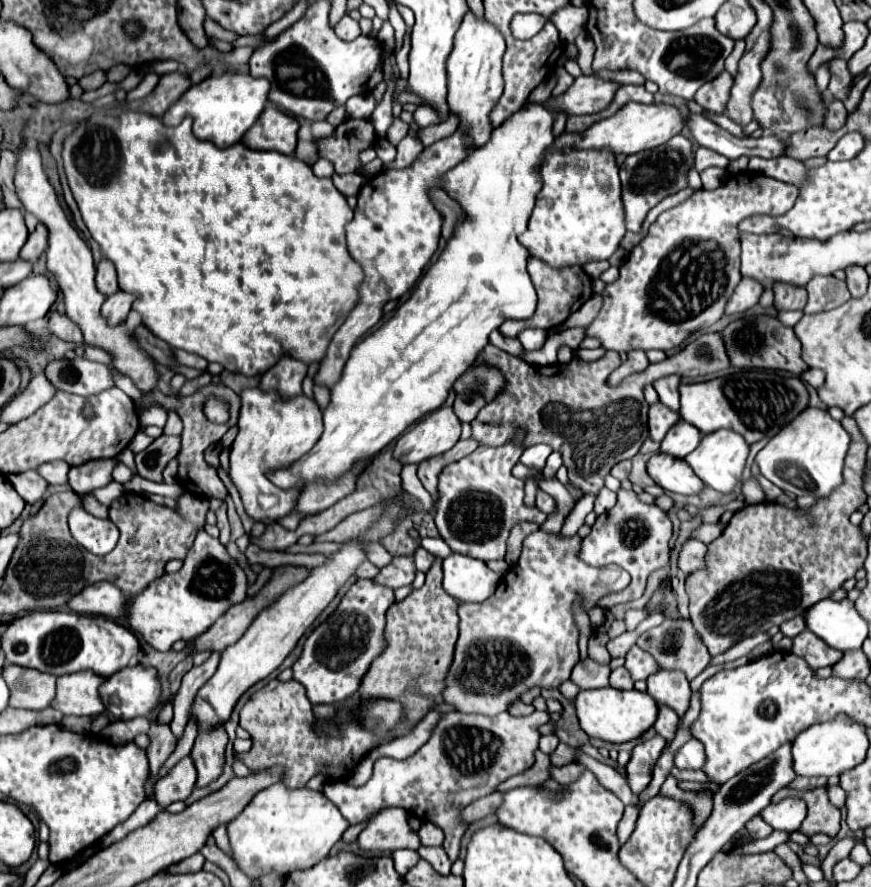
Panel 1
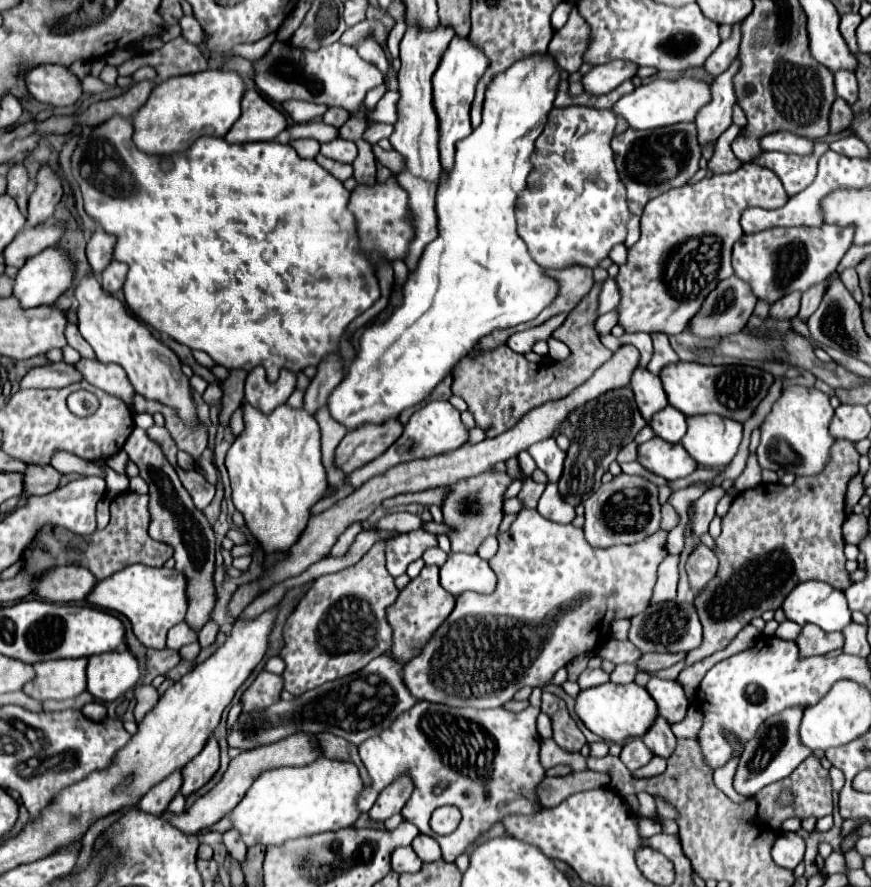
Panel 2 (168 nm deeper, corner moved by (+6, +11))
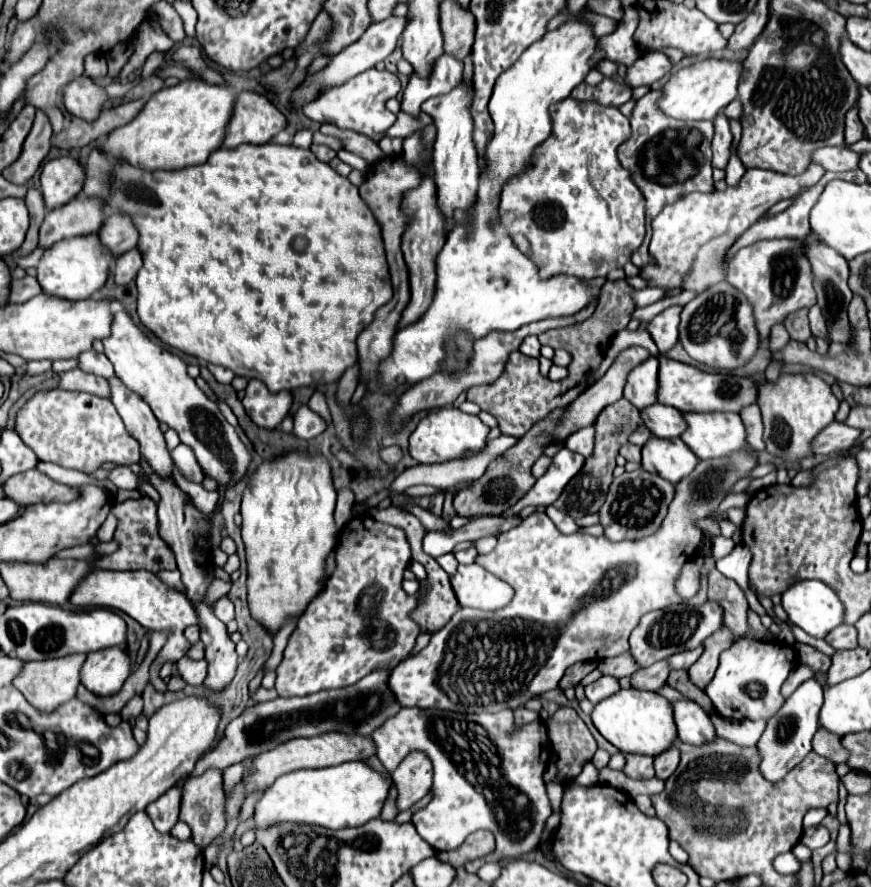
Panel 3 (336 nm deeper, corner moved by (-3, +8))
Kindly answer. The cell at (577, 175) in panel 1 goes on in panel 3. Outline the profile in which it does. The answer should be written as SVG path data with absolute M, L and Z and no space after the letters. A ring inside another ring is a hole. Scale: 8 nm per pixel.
M564 98L564 102L552 106L552 134L540 144L540 150L536 150L528 174L512 178L500 192L500 224L508 230L516 248L528 254L534 266L538 266L540 278L556 274L578 278L606 276L610 270L622 268L640 248L646 234L644 196L616 156L618 146L626 142L630 134L630 122L618 108L574 98Z

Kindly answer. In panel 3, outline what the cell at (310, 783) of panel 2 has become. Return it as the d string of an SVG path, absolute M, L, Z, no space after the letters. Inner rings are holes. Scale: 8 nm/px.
M344 762L328 768L294 770L280 776L256 804L256 828L268 828L276 822L318 824L324 828L350 828L366 824L380 816L392 780L372 770L366 762Z

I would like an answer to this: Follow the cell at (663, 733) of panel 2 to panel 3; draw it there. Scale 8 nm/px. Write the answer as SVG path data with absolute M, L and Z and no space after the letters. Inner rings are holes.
M670 748L666 752L662 752L660 756L654 758L654 770L656 770L656 778L660 780L668 780L672 776L672 772L678 768L680 762L680 752L678 748Z

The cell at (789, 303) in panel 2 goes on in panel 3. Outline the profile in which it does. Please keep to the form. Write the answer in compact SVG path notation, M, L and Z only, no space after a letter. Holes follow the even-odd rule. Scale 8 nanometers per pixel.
M802 308L802 310L792 312L792 314L784 320L784 326L786 326L786 330L790 332L792 340L808 342L808 340L812 338L810 324L808 324L808 308Z

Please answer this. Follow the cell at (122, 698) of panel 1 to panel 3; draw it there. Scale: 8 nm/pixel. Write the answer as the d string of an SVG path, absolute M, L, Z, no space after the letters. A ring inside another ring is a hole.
M120 646L86 654L80 682L96 696L116 694L130 676L130 658Z

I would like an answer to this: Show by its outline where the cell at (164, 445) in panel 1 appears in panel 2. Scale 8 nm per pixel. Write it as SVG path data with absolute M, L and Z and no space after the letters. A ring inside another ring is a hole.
M139 427L133 429L133 433L127 437L123 445L125 453L129 459L139 467L139 475L147 481L149 485L149 497L151 497L151 525L149 525L149 535L157 541L169 543L175 553L175 569L183 571L187 581L189 581L189 611L185 623L199 631L207 621L209 613L215 603L215 589L213 589L213 571L215 571L215 537L213 529L207 523L205 515L193 505L191 495L185 491L181 485L175 467L167 461L161 445L153 439L147 437L147 433Z

